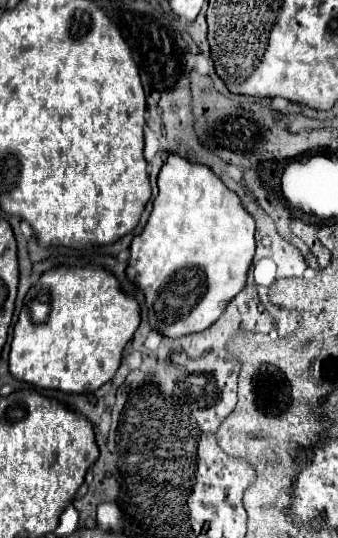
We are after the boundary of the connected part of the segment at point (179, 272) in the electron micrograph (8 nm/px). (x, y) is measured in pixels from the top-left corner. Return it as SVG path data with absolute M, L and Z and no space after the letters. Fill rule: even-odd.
M179 153L167 155L157 185L159 195L153 201L151 217L141 235L131 243L127 271L145 293L151 327L171 339L177 339L213 325L223 315L229 301L245 289L247 273L255 255L255 219L243 207L239 195L227 189L211 167L191 163Z

